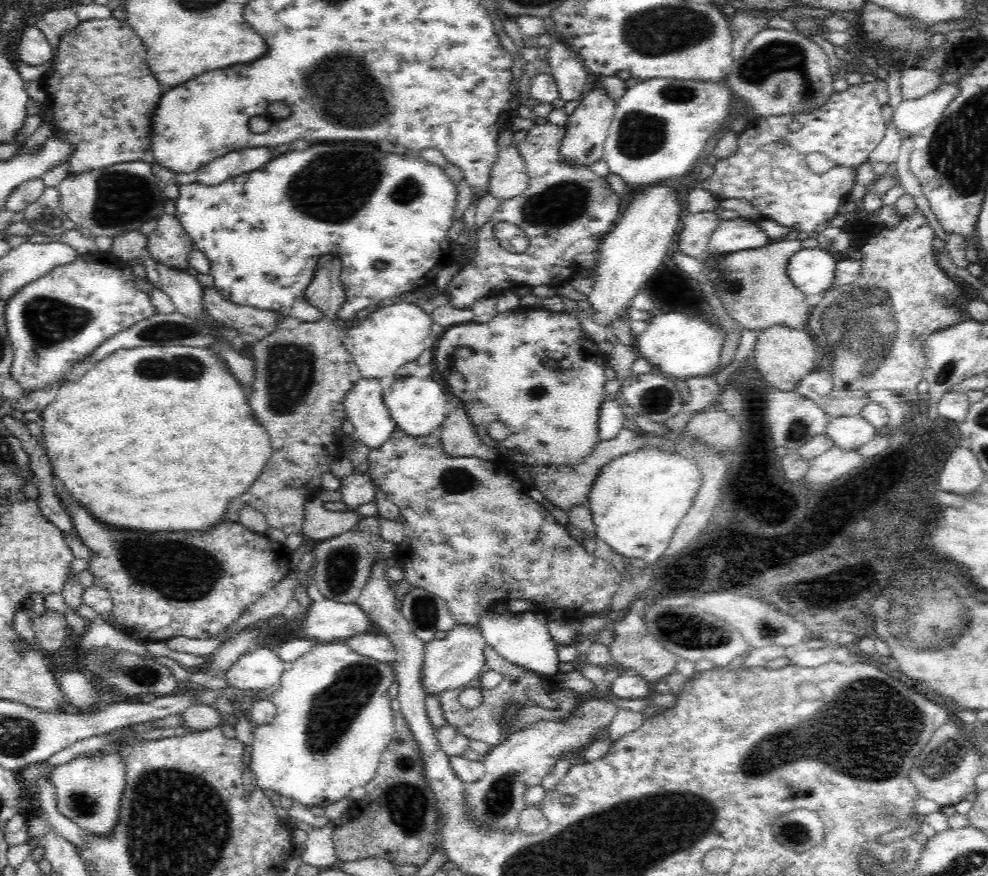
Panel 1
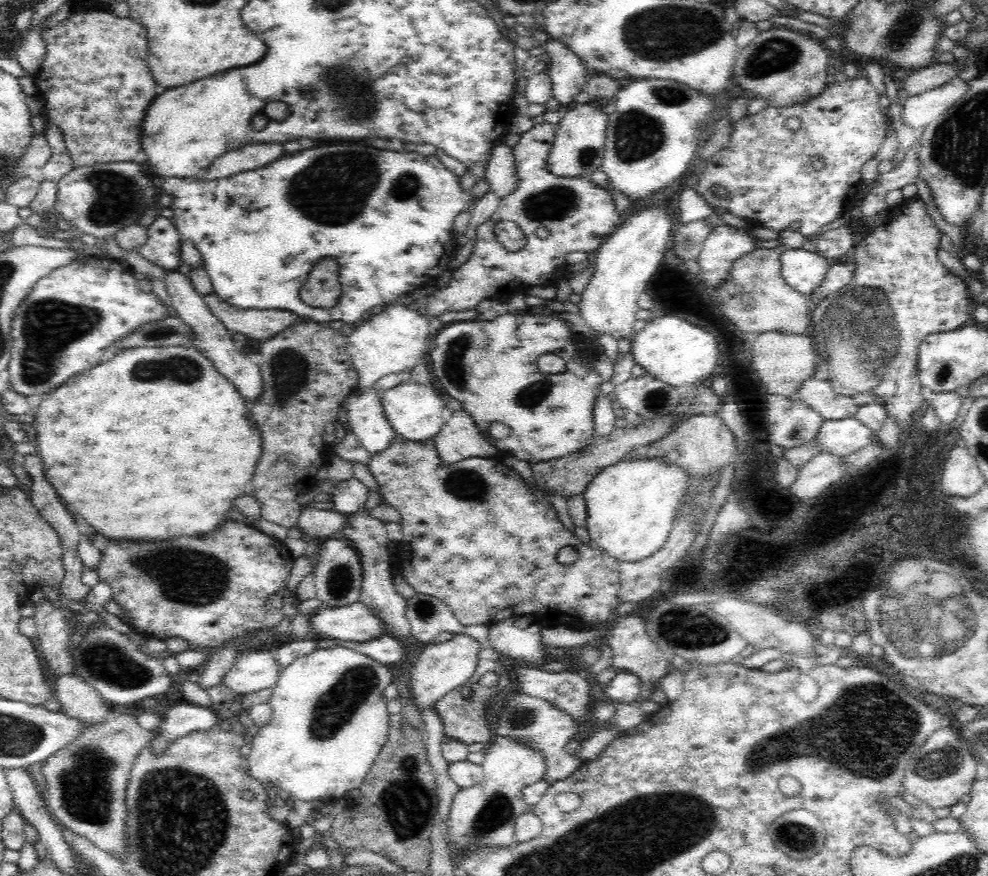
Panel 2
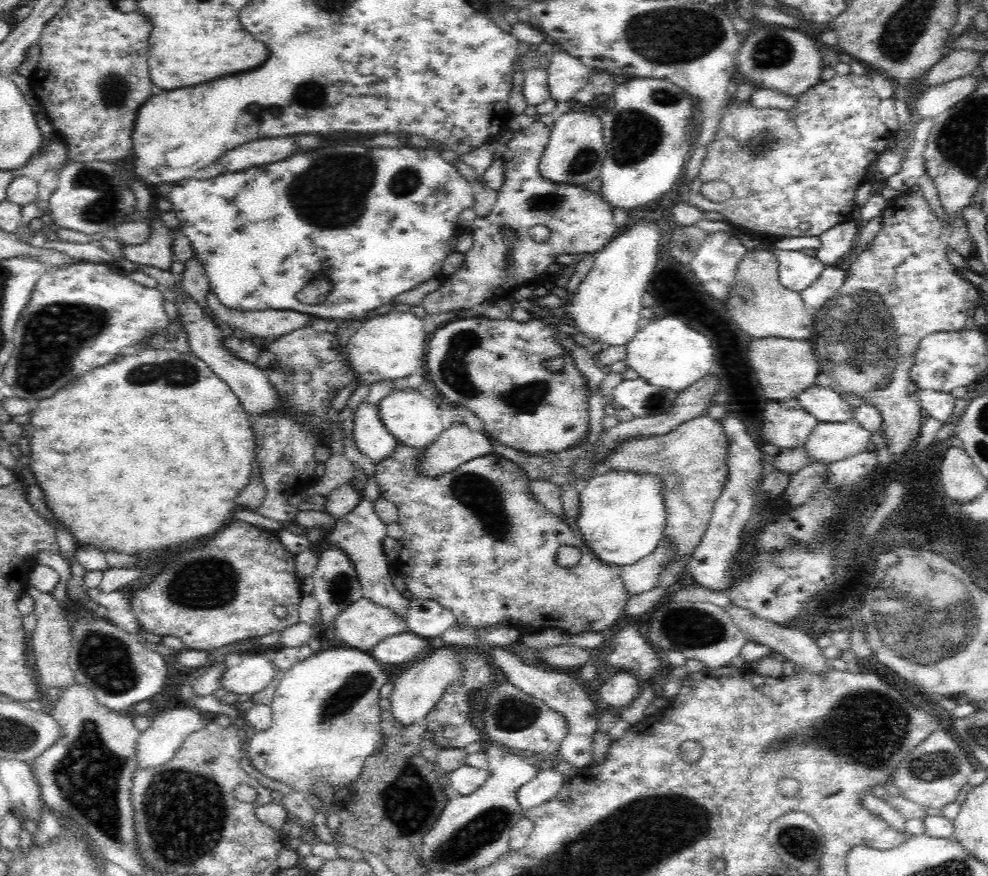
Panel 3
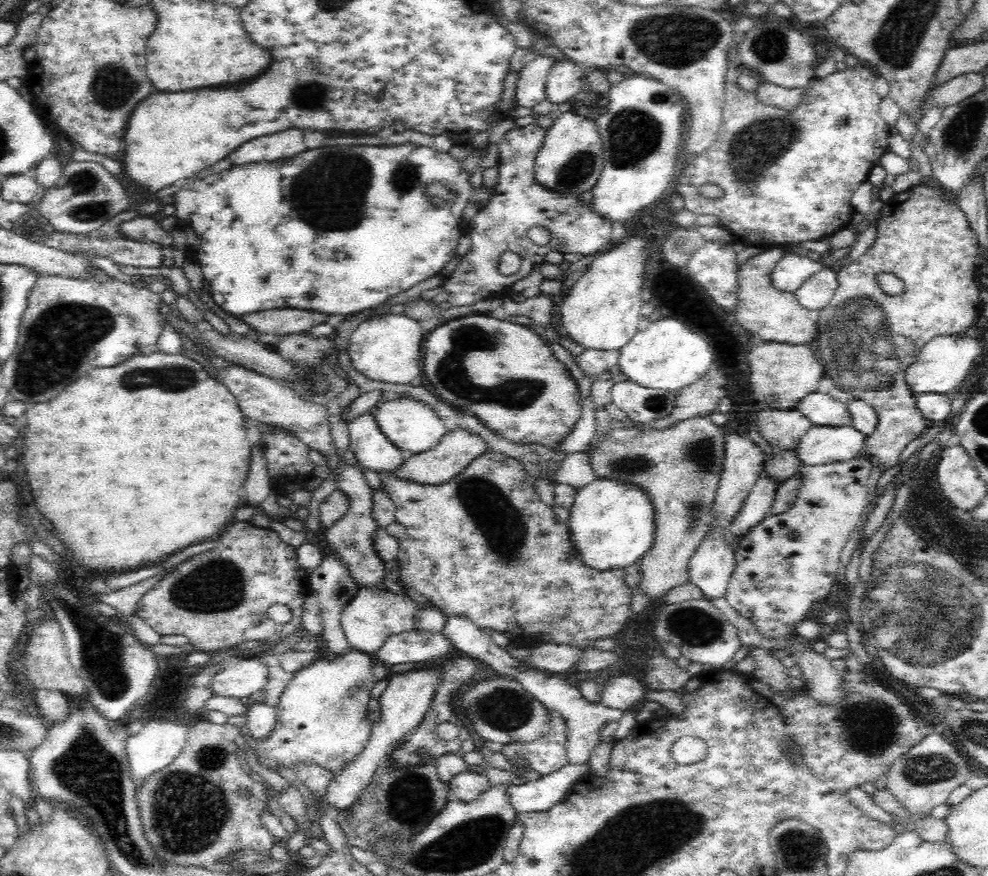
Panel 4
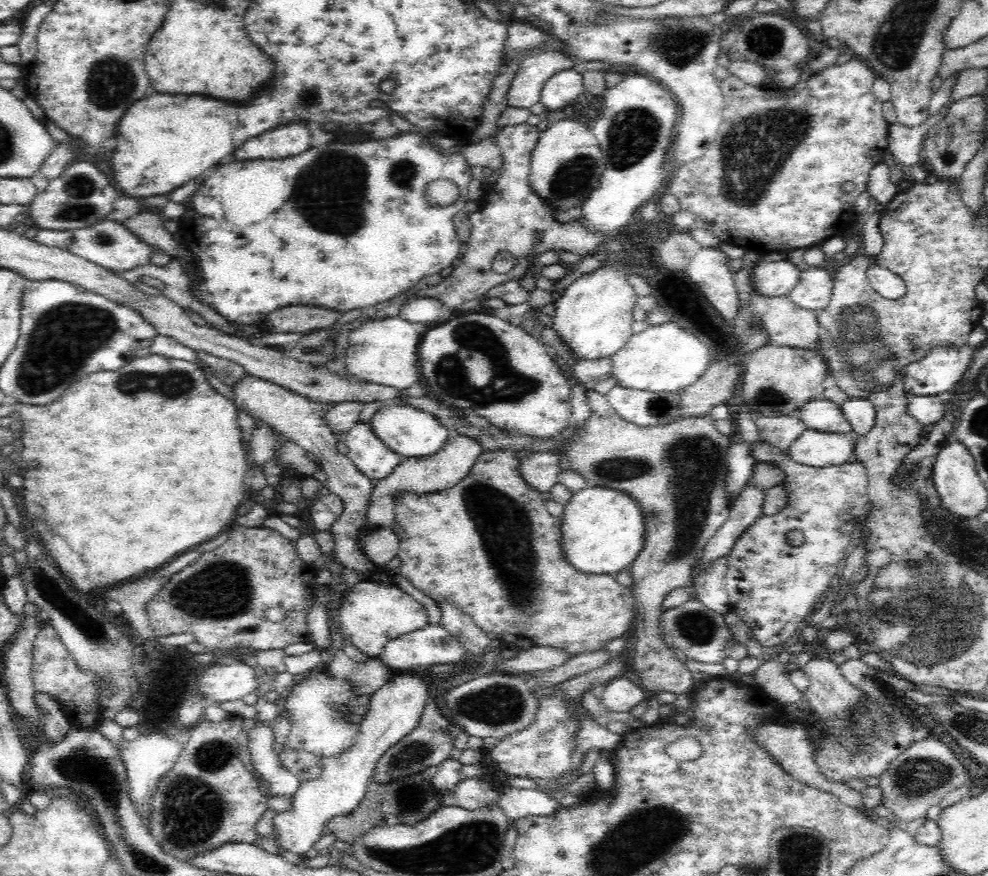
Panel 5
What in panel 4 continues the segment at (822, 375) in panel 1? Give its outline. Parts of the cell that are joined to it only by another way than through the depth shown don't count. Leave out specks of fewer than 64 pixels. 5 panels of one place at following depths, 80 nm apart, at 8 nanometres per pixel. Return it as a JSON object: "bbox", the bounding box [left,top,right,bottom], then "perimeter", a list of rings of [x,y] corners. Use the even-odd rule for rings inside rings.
{"bbox":[796,392,852,426],"perimeter":[[[811,392],[799,400],[796,408],[812,421],[812,426],[852,425],[848,404],[838,401],[830,394]]]}

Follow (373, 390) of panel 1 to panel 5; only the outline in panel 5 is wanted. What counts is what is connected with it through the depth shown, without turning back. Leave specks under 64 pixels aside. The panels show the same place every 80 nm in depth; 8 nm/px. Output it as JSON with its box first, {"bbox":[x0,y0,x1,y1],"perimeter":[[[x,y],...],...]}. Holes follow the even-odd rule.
{"bbox":[344,421,401,479],"perimeter":[[[358,421],[346,434],[344,442],[349,448],[347,456],[370,479],[390,476],[401,463],[399,454],[382,443],[371,423]]]}

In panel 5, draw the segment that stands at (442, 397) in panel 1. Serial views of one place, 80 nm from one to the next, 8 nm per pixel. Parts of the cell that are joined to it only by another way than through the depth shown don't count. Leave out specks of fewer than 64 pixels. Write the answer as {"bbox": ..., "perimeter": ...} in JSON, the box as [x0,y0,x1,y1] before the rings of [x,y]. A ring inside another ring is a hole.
{"bbox":[371,403,448,457],"perimeter":[[[408,403],[384,404],[371,420],[374,433],[384,445],[395,453],[407,457],[430,457],[437,453],[448,440],[446,426],[442,425],[432,413],[424,412]]]}

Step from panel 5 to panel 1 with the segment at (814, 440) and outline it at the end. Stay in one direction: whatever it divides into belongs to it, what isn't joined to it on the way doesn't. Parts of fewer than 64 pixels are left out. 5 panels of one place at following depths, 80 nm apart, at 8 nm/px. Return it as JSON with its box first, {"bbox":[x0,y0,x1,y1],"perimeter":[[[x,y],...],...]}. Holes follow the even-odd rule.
{"bbox":[824,414,879,450],"perimeter":[[[857,414],[831,417],[824,433],[826,433],[826,437],[831,438],[833,445],[844,450],[852,450],[870,443],[879,431],[866,418]]]}

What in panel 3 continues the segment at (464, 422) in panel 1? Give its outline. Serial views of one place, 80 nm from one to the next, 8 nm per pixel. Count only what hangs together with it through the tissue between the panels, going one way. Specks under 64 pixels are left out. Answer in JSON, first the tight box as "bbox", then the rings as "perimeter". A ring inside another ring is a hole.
{"bbox":[420,421,494,477],"perimeter":[[[454,421],[424,449],[420,471],[430,477],[449,473],[465,462],[494,453],[484,431],[473,429],[462,421]]]}

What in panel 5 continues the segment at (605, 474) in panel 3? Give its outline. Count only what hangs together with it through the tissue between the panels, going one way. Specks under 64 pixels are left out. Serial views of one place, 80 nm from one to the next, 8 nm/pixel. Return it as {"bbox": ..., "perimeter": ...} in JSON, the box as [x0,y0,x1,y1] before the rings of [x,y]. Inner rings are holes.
{"bbox":[562,486,646,575],"perimeter":[[[588,486],[573,493],[562,518],[562,549],[566,559],[582,573],[616,575],[630,567],[644,546],[646,527],[638,501],[618,489]]]}

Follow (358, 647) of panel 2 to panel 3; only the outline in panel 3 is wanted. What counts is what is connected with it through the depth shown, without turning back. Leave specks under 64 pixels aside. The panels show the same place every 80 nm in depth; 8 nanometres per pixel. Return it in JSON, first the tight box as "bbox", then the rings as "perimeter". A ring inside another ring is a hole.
{"bbox":[368,633,442,664],"perimeter":[[[414,633],[392,635],[382,639],[378,646],[368,653],[381,664],[403,664],[409,661],[417,661],[420,657],[430,654],[432,650],[442,645],[438,639],[422,639]]]}

